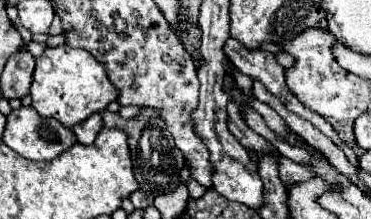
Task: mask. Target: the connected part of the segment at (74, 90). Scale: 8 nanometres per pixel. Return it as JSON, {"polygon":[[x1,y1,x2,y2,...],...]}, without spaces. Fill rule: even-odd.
{"polygon":[[63,44,57,48,47,48,35,62,37,66,29,92,33,98,33,108,41,116,59,120,65,128,85,122,91,114,105,110,119,96,119,90,109,82,103,64,99,64,87,50,77,50]]}

